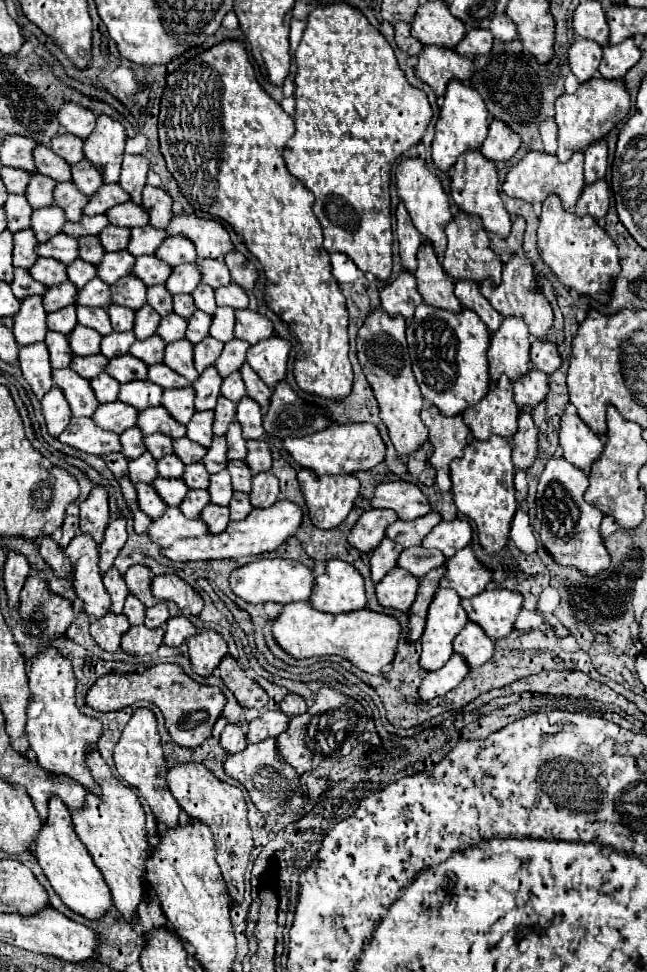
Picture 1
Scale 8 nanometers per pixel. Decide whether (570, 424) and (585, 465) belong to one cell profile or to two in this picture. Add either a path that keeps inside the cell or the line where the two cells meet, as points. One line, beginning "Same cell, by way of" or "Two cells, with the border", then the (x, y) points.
Same cell, by way of (576, 445)

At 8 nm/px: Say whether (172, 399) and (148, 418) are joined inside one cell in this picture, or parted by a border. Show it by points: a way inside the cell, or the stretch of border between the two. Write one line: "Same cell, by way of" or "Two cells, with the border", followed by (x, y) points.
Two cells, with the border (161, 406), (163, 406), (167, 410), (167, 413), (171, 415), (171, 417), (175, 419), (175, 421), (178, 421), (179, 423), (182, 423), (186, 426)

